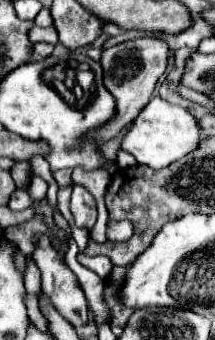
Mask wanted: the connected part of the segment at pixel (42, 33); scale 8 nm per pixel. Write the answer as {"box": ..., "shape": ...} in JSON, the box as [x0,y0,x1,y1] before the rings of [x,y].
{"box":[28,24,58,44],"shape":[[[34,24],[32,30],[28,30],[28,38],[32,38],[34,44],[38,42],[48,42],[48,44],[58,44],[58,36],[56,36],[56,28],[50,26],[50,28],[40,28]]]}

